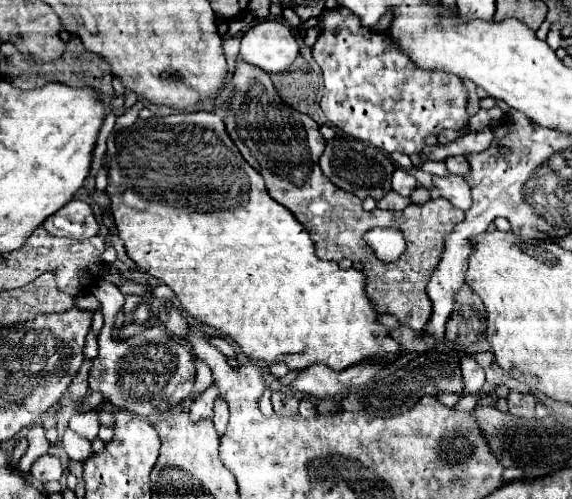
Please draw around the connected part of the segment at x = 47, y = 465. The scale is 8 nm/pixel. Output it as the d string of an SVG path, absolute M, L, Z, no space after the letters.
M43 455L31 465L31 475L39 483L49 483L49 481L61 481L63 477L63 465L55 455Z

